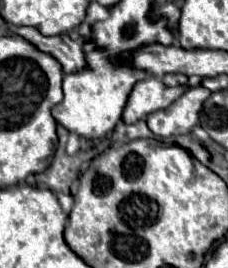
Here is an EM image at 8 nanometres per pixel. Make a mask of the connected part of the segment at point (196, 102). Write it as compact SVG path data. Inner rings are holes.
M203 86L189 88L169 108L149 114L147 116L147 126L157 136L189 134L193 130L193 126L199 122L199 110L201 110L203 102L209 98L209 94L211 92Z

